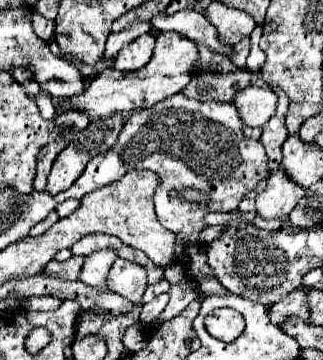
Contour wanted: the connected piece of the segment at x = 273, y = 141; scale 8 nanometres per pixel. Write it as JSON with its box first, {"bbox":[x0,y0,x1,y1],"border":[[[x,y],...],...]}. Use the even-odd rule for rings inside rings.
{"bbox":[261,86,289,172],"border":[[[271,86],[279,98],[277,102],[277,110],[275,114],[269,118],[269,122],[263,126],[263,136],[261,136],[261,142],[267,150],[267,156],[269,156],[269,168],[271,172],[275,172],[279,168],[279,162],[283,158],[281,154],[281,148],[283,148],[283,142],[287,140],[287,128],[285,128],[285,112],[289,108],[289,102],[287,102],[287,94],[283,94],[279,88]]]}

